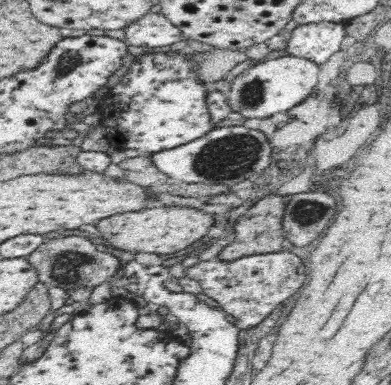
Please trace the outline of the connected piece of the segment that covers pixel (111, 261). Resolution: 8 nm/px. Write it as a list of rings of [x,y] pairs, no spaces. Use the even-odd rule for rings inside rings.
[[[80,236],[57,237],[47,240],[28,257],[32,266],[40,272],[39,281],[46,287],[61,287],[64,290],[93,289],[112,279],[120,269],[120,258],[108,252],[98,251],[96,242]]]

